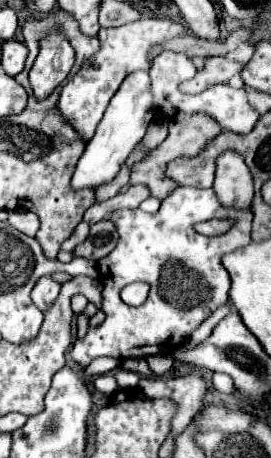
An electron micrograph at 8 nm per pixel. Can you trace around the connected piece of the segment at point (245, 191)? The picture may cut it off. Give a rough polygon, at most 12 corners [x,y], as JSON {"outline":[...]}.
{"outline":[[238,153],[218,157],[222,207],[250,209],[252,175]]}

